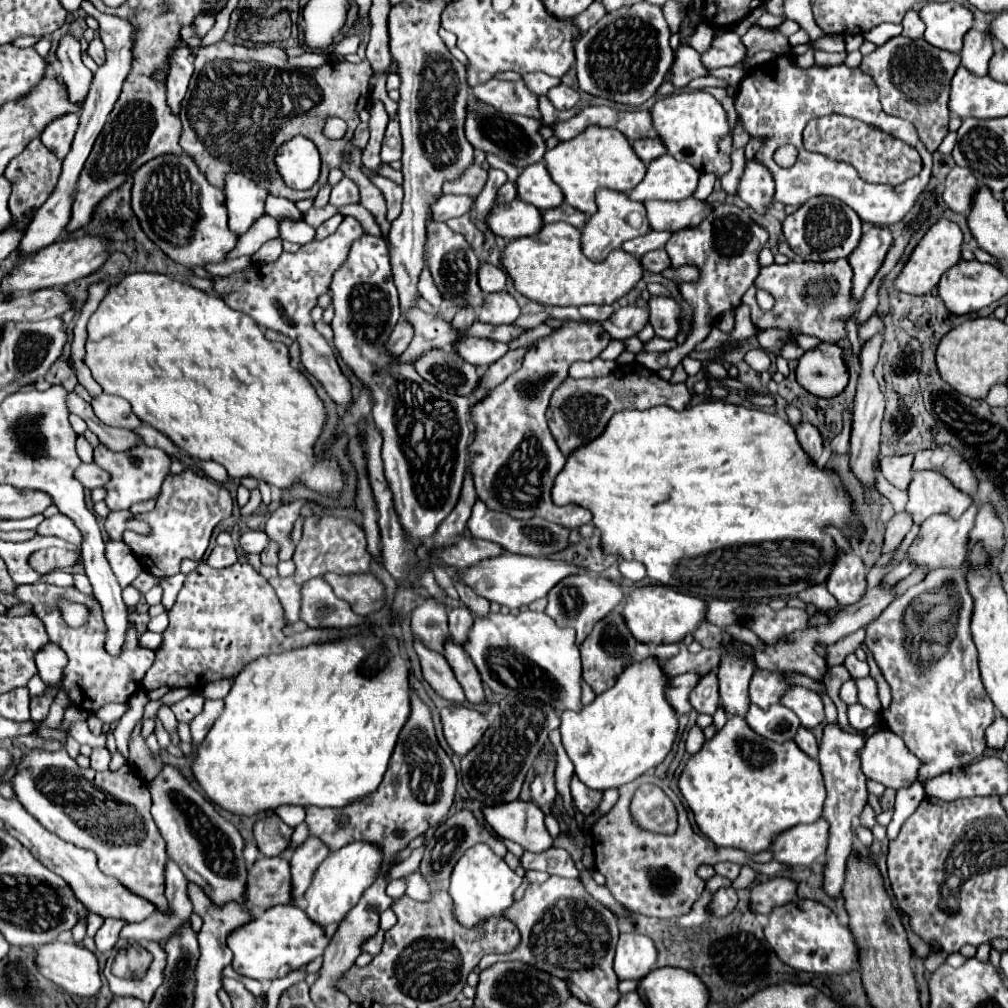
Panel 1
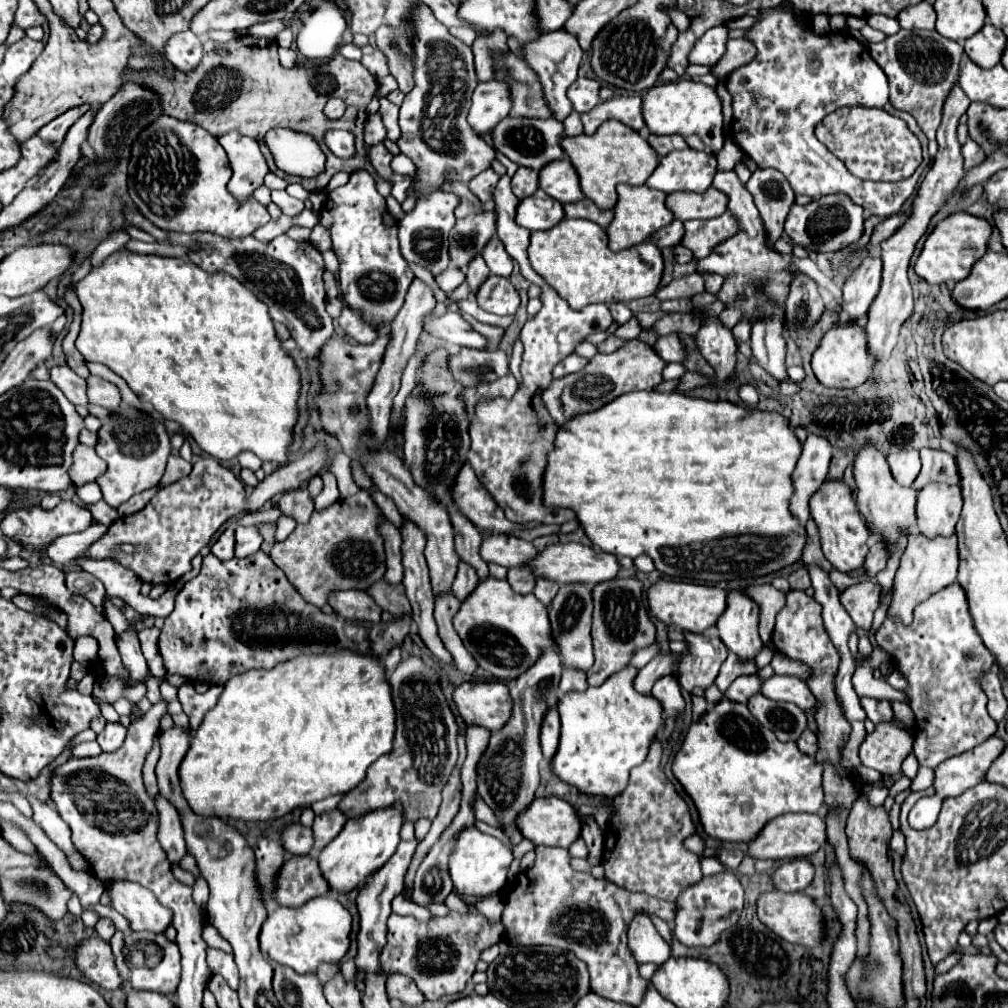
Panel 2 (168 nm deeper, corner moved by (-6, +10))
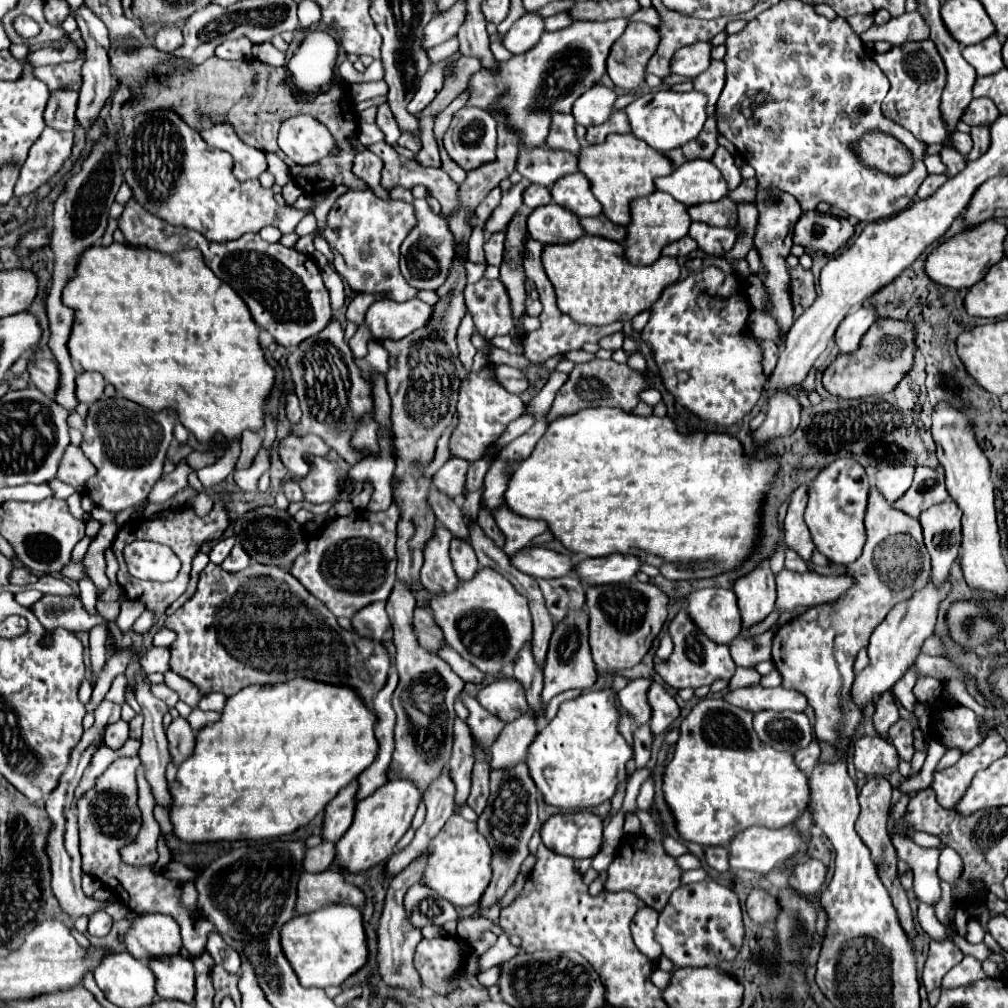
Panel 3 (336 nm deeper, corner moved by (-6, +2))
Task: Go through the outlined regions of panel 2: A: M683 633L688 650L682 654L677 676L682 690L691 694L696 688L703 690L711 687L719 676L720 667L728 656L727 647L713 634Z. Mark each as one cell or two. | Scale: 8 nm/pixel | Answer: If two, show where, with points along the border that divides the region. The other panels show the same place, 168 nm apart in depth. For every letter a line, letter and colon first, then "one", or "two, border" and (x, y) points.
A: one

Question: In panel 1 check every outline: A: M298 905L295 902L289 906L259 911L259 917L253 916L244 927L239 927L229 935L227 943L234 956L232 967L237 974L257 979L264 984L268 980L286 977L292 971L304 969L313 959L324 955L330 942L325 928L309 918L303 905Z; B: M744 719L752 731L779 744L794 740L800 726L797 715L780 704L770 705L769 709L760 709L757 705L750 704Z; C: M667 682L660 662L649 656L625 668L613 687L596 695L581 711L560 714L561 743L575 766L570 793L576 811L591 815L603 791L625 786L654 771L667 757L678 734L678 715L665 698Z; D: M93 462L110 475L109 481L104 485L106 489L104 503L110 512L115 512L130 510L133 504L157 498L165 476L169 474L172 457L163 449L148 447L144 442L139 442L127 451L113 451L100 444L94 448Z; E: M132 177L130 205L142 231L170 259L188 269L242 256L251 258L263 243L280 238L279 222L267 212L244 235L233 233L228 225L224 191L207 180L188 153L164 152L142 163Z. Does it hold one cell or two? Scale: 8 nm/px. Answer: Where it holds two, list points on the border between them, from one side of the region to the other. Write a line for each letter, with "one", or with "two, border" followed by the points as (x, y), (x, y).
A: one
B: one
C: two, border (574, 773), (581, 783), (602, 792)
D: one
E: two, border (240, 235), (235, 244), (226, 253), (226, 259)

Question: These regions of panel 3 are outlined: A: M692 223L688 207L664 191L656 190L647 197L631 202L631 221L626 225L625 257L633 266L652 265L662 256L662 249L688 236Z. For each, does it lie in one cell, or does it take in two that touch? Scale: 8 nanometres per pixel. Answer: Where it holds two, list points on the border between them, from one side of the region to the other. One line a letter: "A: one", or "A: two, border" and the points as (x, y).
A: one

